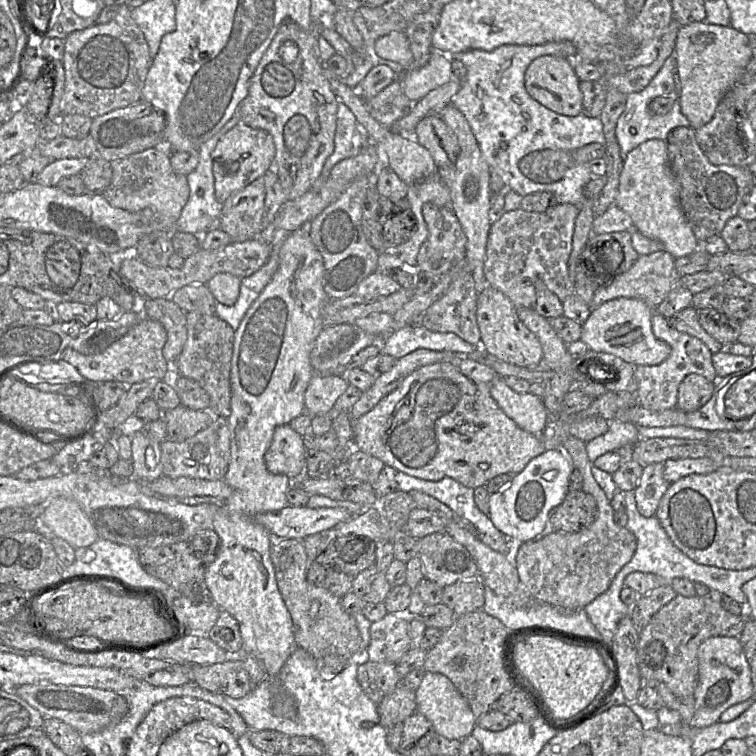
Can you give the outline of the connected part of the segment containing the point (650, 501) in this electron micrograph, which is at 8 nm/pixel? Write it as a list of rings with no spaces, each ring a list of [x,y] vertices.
[[[653,463],[643,467],[634,492],[637,510],[644,517],[655,515],[660,500],[670,485],[663,477],[663,470],[664,463]]]

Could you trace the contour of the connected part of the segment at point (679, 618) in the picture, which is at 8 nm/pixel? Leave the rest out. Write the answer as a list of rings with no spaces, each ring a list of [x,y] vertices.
[[[676,595],[669,603],[661,607],[639,632],[637,663],[643,681],[657,680],[674,693],[676,697],[693,696],[698,681],[698,648],[710,637],[739,637],[743,631],[745,619],[723,609],[707,596],[684,597]]]

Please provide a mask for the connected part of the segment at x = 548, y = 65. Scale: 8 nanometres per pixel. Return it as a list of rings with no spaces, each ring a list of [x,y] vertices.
[[[552,55],[536,58],[525,72],[525,89],[533,99],[557,114],[573,117],[583,111],[580,79],[575,73],[573,60]]]

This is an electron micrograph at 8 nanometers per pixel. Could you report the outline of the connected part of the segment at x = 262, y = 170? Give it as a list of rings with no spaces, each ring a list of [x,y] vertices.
[[[239,122],[217,143],[211,153],[215,197],[224,203],[231,194],[244,189],[272,169],[275,145],[272,136],[265,130],[254,129]]]

